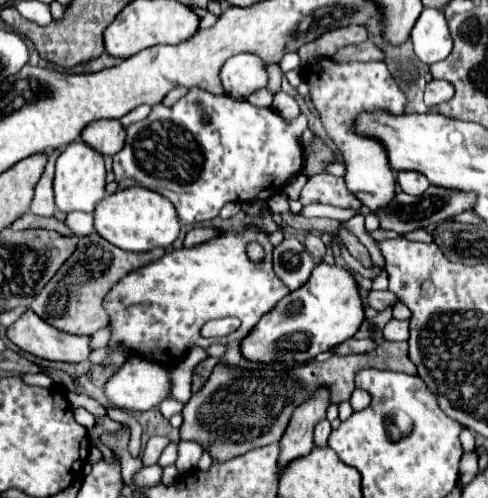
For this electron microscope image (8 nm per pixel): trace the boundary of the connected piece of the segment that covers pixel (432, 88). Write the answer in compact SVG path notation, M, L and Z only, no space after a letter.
M433 79L427 83L427 89L425 89L425 105L431 109L443 101L449 101L453 93L455 93L455 87L449 85L449 81Z

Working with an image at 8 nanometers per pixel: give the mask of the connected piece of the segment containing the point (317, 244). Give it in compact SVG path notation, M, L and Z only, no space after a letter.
M307 235L307 243L305 243L305 247L307 247L307 251L315 257L315 261L323 261L323 257L325 257L325 245L323 245L323 241L319 239L319 237L313 237L313 235Z

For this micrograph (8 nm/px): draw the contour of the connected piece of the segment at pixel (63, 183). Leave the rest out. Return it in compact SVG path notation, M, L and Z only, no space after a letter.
M75 141L73 145L67 145L55 165L55 203L57 209L63 213L71 211L83 211L83 213L93 213L95 205L107 195L105 191L105 165L103 165L103 155L89 149L85 143Z

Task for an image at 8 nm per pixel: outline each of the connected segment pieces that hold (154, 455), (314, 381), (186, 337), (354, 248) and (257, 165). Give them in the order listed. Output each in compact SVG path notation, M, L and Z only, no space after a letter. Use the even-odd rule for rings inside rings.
M151 437L151 439L147 441L143 453L141 453L143 465L155 465L157 459L159 459L159 455L161 455L161 451L163 451L163 447L165 447L167 443L169 443L167 437Z
M383 343L373 353L363 355L347 355L339 357L333 355L331 359L319 363L309 361L305 365L287 369L287 371L243 371L243 369L229 369L217 365L203 385L189 403L183 407L183 425L181 425L181 439L183 441L199 441L217 463L229 461L237 455L243 455L251 449L271 445L281 439L289 417L297 405L309 399L309 395L319 387L325 385L331 389L331 403L349 401L355 385L353 377L361 369L389 369L389 371L403 371L407 375L417 375L413 361L409 359L409 345L407 343Z
M229 233L223 237L213 237L193 249L177 249L163 255L151 265L131 271L117 285L113 285L113 289L105 297L105 307L111 319L109 323L113 327L113 337L109 345L125 345L141 357L153 359L167 367L175 367L179 361L185 359L185 353L191 345L201 345L203 349L207 349L213 343L227 343L223 363L231 367L253 369L255 365L247 365L247 361L239 355L239 343L250 333L255 323L269 309L273 309L273 305L281 297L289 293L289 289L279 281L273 271L271 251L273 245L269 243L267 233ZM253 241L261 243L265 249L263 261L251 261L247 255L247 245ZM175 315L181 323L171 323L169 317ZM221 317L237 317L241 321L241 327L225 339L203 339L199 335L201 327L207 321Z
M339 229L339 237L341 237L341 241L345 243L345 247L349 249L349 253L351 253L365 269L371 269L371 267L373 267L373 259L371 259L371 255L369 255L369 251L357 241L357 237L345 233L345 229Z
M193 87L193 89L189 89L189 93L187 93L185 97L181 97L173 107L163 107L163 105L159 103L159 105L153 107L153 111L151 111L143 121L137 121L137 123L133 123L133 125L127 127L125 147L123 147L117 155L113 155L115 181L117 181L117 185L123 187L123 189L129 187L129 185L141 185L141 187L145 187L145 189L151 189L151 191L161 193L163 197L167 197L167 199L175 205L177 215L179 215L179 219L181 219L183 223L209 221L209 219L215 219L215 217L219 215L219 211L221 211L221 207L223 207L225 203L231 203L231 201L241 201L241 203L245 203L245 201L255 201L255 199L257 199L257 201L267 201L267 199L271 199L273 195L277 195L277 193L285 187L287 179L299 175L301 169L303 169L303 147L301 147L299 137L301 137L301 133L303 133L305 129L307 129L307 117L305 117L305 115L299 115L299 117L293 119L293 121L285 121L285 119L279 117L273 109L261 109L261 107L251 105L249 101L243 101L243 99L233 99L233 97L229 97L229 95L213 95L213 93L209 93L209 91L203 91L203 89Z

